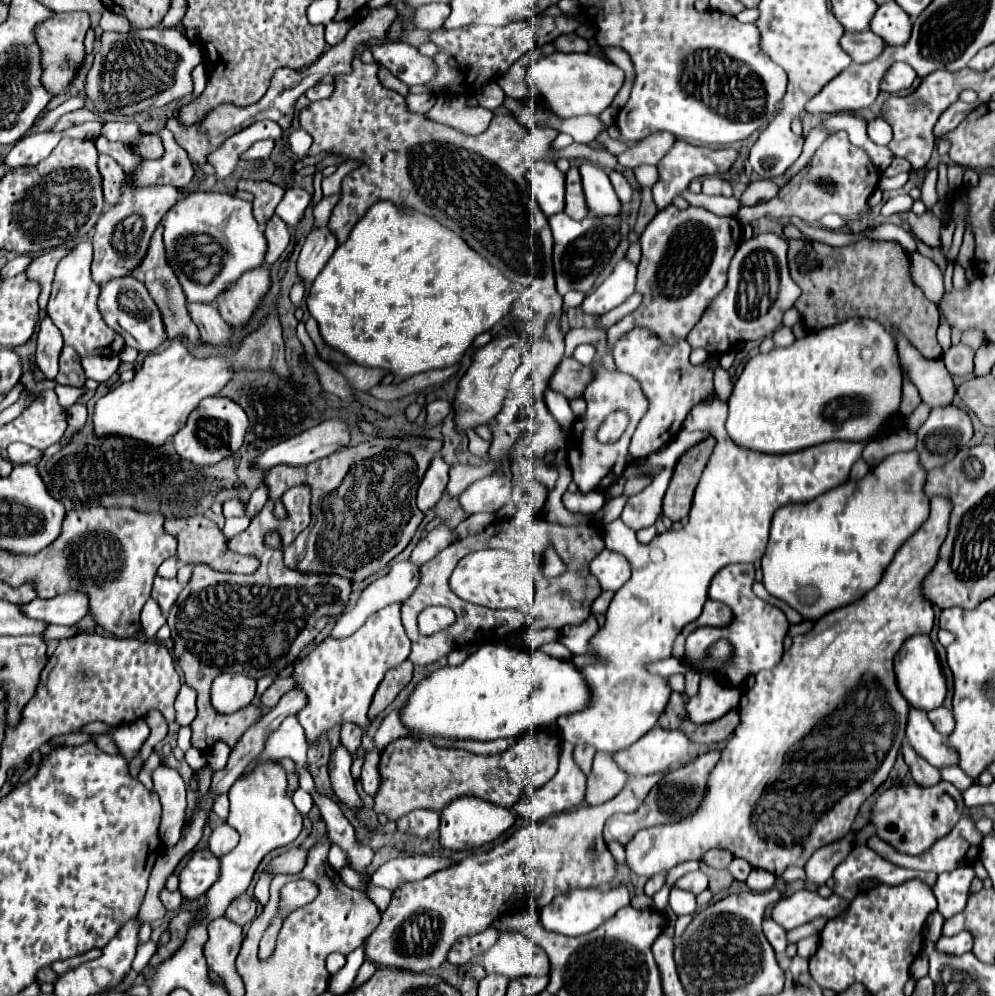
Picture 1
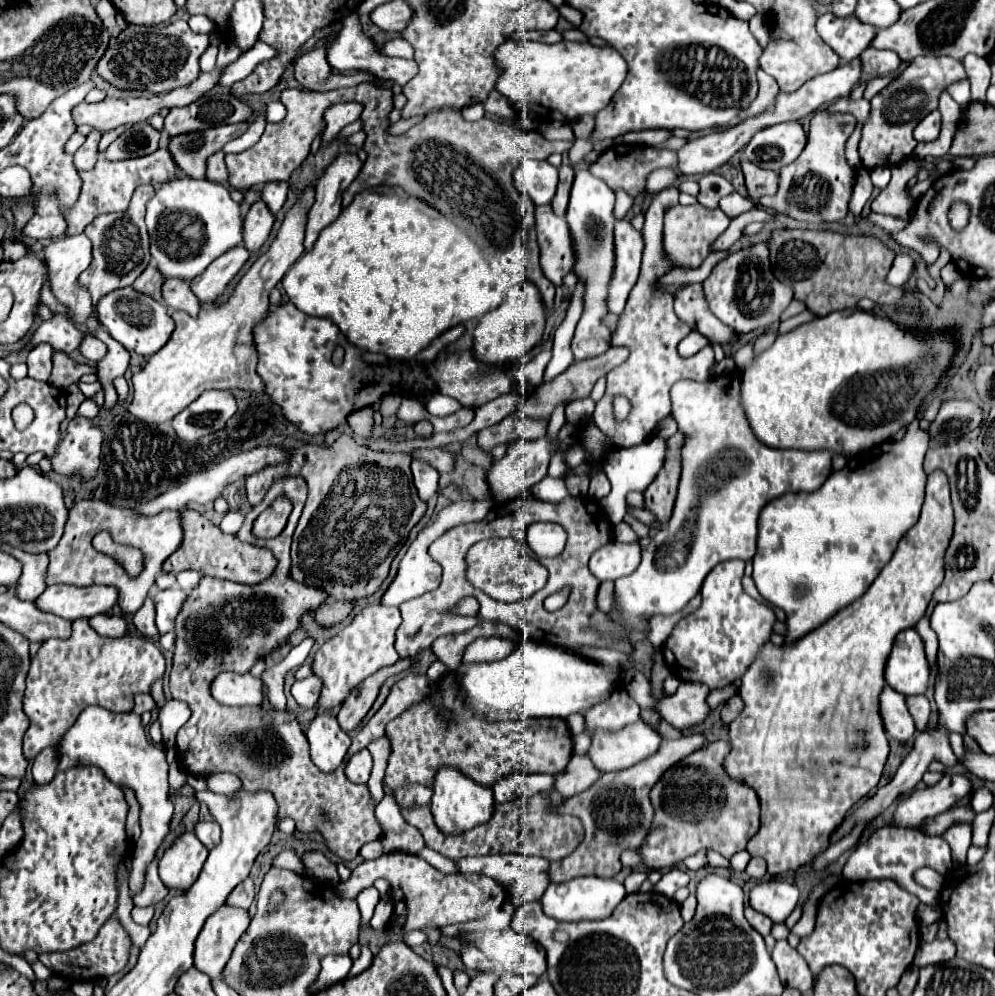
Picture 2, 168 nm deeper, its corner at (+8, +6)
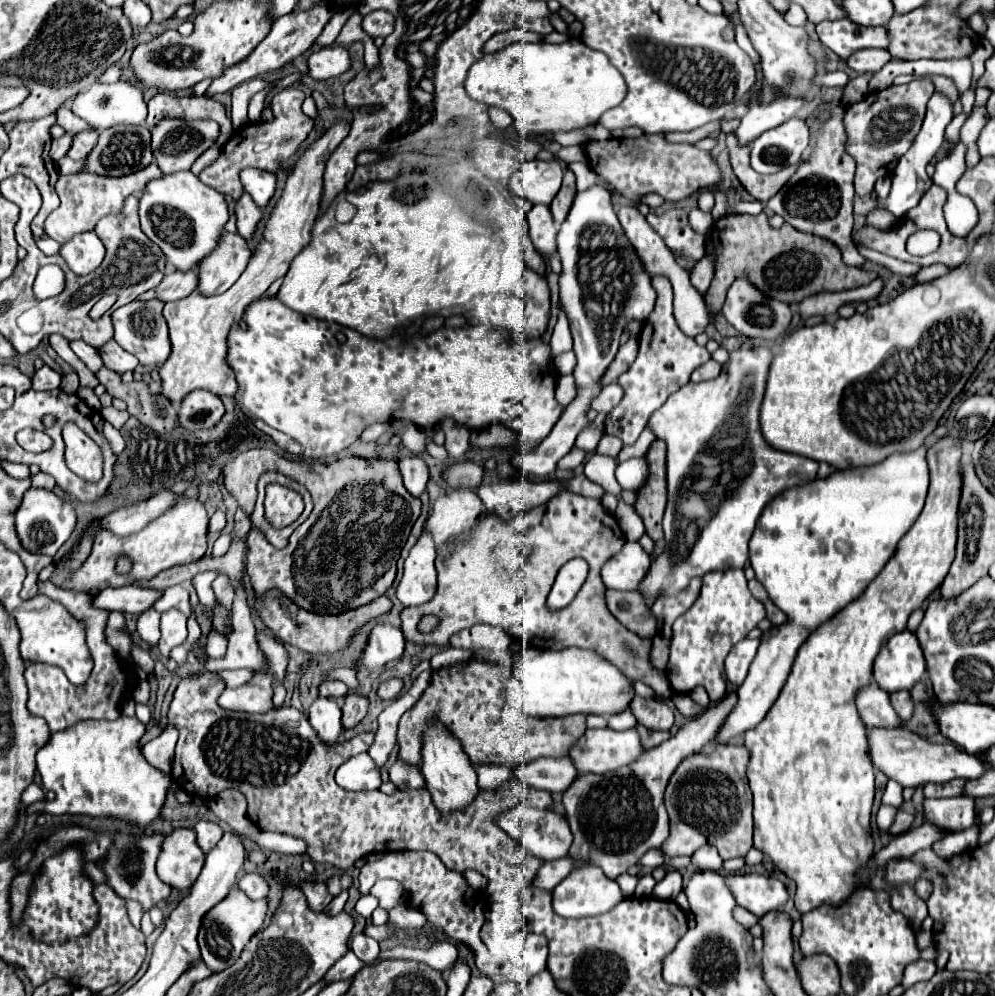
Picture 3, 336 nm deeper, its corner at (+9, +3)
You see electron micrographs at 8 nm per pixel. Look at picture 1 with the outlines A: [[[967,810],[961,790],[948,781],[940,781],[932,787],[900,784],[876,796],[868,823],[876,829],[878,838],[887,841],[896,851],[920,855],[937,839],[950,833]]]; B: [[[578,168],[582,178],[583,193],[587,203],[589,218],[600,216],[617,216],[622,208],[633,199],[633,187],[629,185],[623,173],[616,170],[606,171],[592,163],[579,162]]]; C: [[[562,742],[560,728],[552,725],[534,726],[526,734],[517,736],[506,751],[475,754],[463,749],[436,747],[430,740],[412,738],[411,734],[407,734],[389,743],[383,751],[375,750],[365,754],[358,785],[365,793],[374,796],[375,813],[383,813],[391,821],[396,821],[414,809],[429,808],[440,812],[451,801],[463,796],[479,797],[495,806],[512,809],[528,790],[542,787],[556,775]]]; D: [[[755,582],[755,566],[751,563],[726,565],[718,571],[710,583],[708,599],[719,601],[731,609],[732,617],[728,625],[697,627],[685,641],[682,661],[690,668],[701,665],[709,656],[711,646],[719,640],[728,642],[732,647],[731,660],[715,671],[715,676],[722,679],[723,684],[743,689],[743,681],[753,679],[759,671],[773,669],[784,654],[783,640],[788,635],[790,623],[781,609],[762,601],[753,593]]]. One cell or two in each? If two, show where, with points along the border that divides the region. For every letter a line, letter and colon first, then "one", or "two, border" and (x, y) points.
A: one
B: two, border (608, 171), (608, 179), (614, 193), (623, 206)
C: two, border (380, 752), (378, 762), (380, 783), (374, 796)
D: one

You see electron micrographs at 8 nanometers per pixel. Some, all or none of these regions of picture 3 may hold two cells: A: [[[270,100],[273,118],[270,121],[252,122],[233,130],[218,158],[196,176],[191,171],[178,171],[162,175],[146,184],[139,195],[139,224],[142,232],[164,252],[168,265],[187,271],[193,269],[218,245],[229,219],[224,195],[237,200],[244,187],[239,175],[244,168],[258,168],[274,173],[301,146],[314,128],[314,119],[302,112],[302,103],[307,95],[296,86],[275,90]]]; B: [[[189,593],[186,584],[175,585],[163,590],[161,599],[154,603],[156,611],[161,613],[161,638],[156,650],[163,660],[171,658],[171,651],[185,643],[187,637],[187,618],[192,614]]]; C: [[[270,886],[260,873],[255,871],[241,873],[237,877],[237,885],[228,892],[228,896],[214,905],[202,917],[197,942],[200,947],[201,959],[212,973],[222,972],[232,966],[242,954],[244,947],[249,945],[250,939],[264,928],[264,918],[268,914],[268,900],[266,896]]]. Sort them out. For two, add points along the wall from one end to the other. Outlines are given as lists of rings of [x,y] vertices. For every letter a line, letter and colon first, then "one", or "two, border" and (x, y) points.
A: two, border (196, 176), (210, 185), (223, 195)
B: two, border (161, 613), (175, 608), (187, 617)
C: two, border (236, 885), (251, 899), (265, 897)

